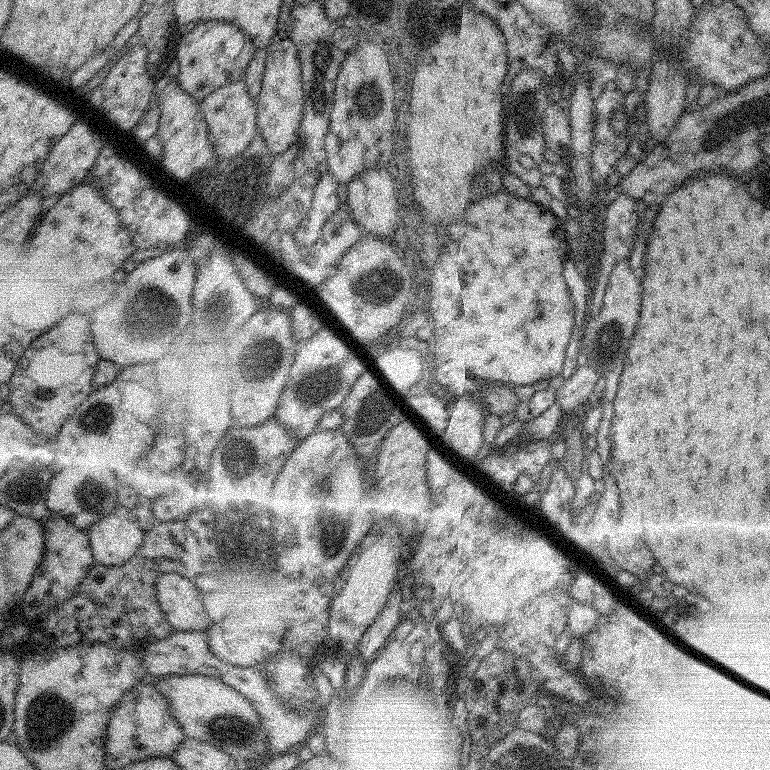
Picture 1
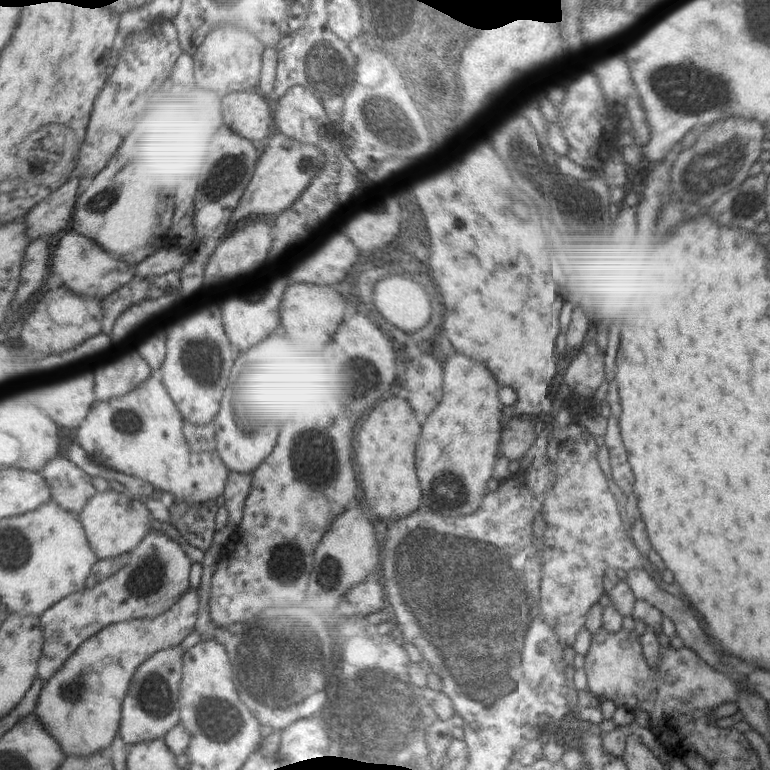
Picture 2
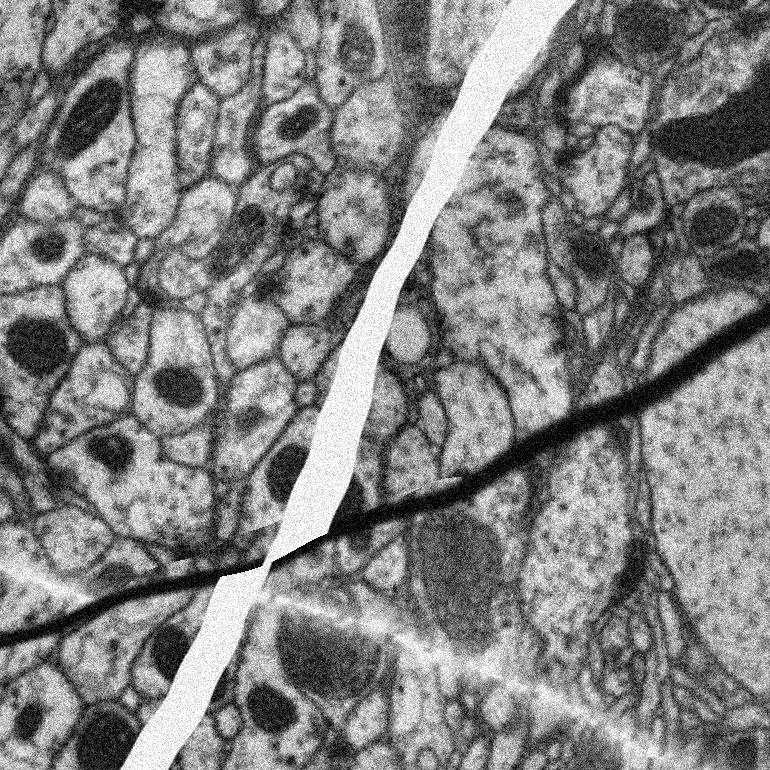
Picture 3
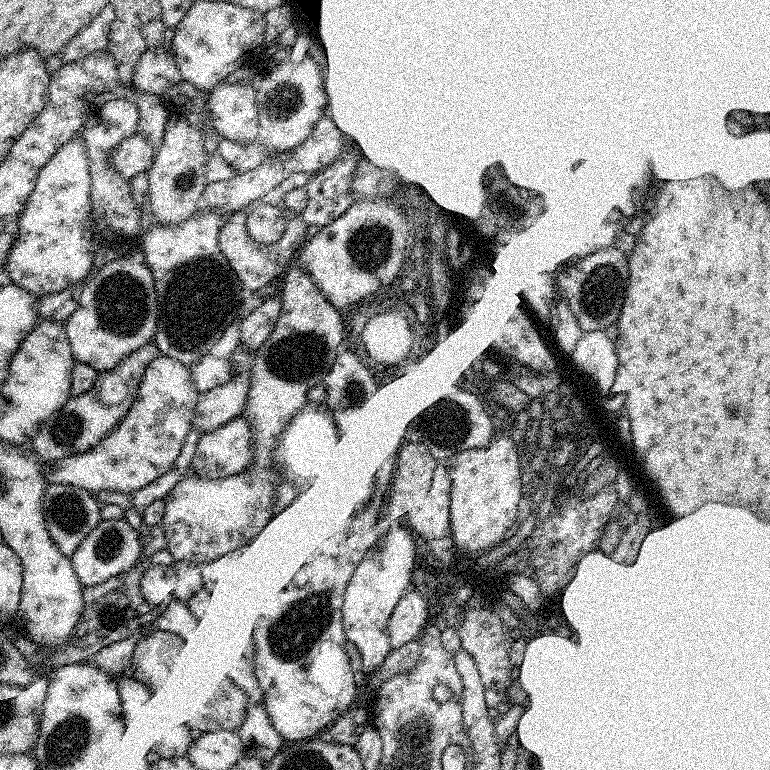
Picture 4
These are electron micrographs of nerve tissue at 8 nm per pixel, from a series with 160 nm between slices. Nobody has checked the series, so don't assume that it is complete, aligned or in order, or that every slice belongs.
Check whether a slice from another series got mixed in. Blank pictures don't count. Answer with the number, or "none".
none

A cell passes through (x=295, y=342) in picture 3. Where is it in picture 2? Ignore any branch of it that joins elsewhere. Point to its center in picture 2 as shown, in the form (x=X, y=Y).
(x=311, y=309)

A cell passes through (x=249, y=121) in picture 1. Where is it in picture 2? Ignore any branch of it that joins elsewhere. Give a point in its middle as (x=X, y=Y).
(x=248, y=114)

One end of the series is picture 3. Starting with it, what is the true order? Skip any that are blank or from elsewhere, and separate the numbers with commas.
3, 2, 1, 4

